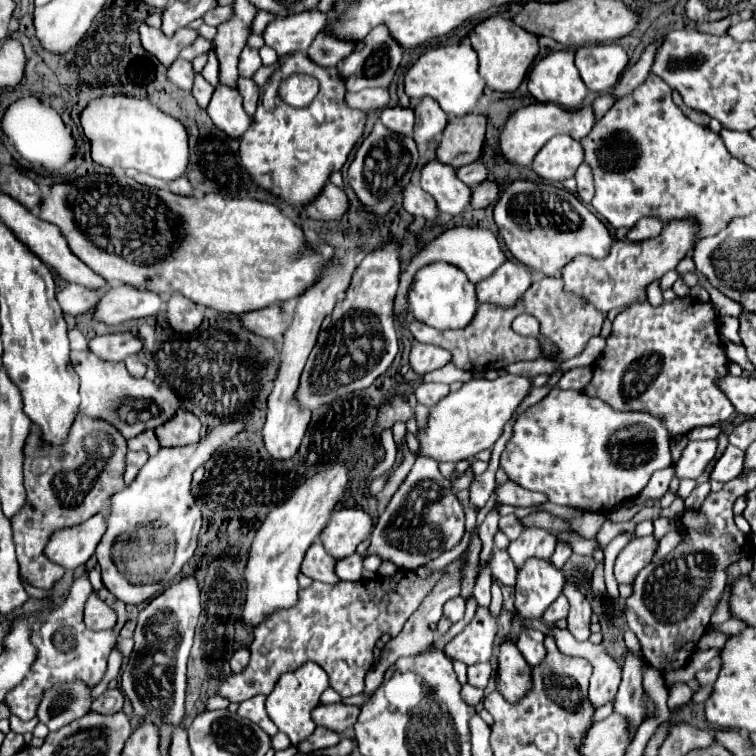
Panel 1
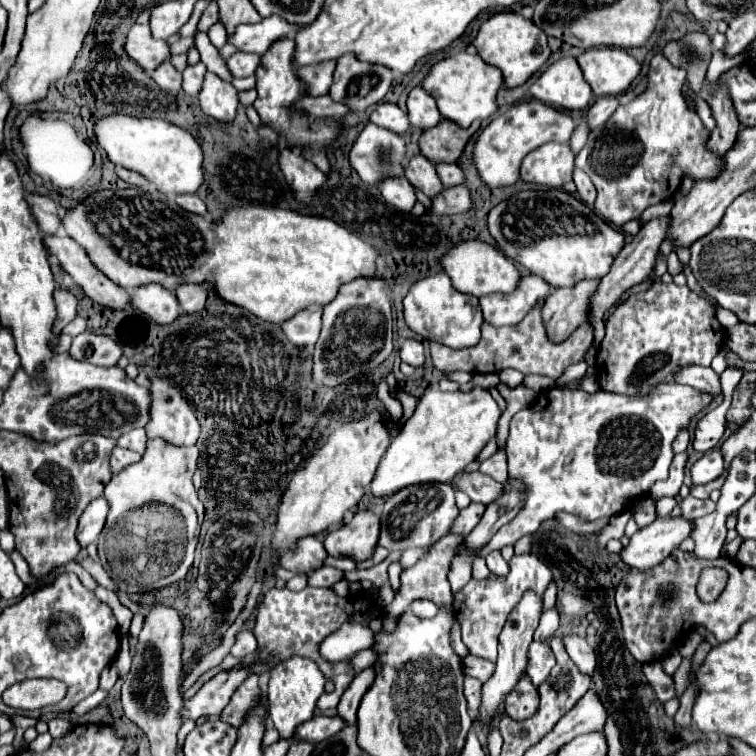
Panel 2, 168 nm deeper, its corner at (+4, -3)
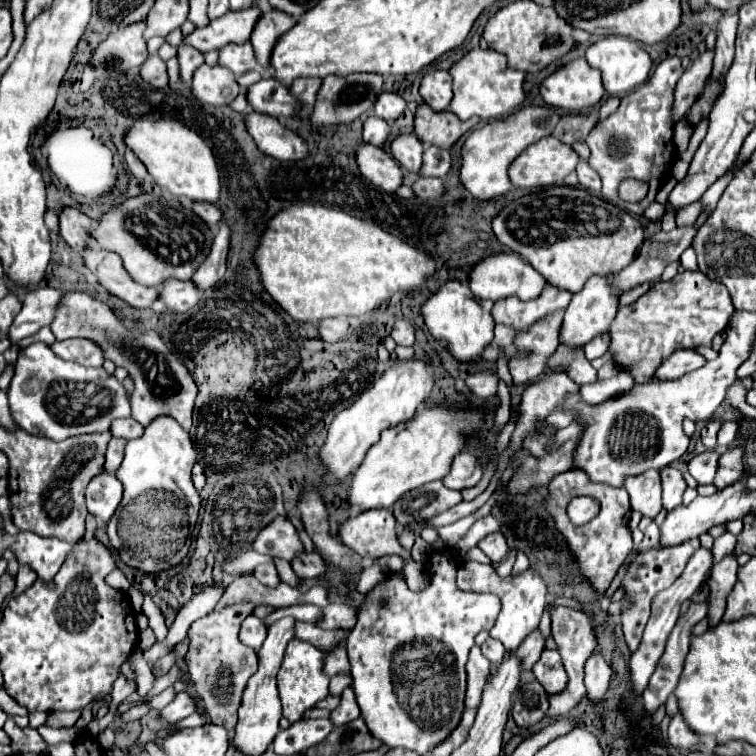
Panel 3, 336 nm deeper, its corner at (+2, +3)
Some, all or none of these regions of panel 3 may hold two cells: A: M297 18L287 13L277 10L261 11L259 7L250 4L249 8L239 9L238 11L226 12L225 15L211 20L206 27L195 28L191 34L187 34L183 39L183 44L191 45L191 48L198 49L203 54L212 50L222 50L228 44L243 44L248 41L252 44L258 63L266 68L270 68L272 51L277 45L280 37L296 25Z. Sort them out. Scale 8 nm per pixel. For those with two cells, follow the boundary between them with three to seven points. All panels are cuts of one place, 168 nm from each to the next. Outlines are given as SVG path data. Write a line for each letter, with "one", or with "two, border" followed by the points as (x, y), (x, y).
A: two, border (263, 12), (250, 33), (249, 42)

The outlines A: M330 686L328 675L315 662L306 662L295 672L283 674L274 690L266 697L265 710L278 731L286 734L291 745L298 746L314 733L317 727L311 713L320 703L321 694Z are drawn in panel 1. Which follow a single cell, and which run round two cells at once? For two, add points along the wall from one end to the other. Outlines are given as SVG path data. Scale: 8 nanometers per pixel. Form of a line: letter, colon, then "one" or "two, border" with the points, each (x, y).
A: one

